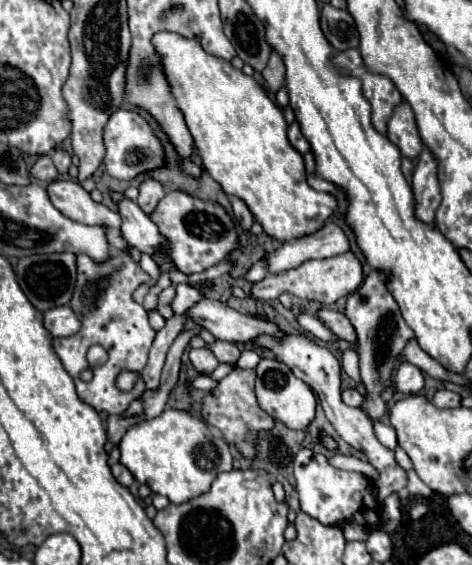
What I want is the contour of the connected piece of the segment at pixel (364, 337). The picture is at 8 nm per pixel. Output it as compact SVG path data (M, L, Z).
M372 270L372 274L360 284L360 288L346 298L346 316L358 334L360 376L362 376L362 384L368 390L362 408L370 420L378 420L382 414L386 414L386 402L380 398L380 392L392 386L392 374L398 364L400 352L404 350L408 338L414 338L410 326L404 322L400 314L400 308L396 306L394 298L388 294L386 280L388 276L384 272Z

